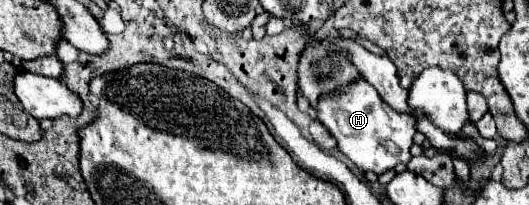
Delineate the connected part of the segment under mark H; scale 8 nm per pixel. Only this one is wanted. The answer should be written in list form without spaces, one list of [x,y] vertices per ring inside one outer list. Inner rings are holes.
[[[351,81],[351,85],[341,87],[339,91],[331,91],[327,95],[319,97],[319,103],[315,107],[317,121],[327,127],[327,131],[335,137],[337,149],[349,157],[359,169],[363,171],[373,171],[377,175],[393,169],[399,163],[407,163],[411,159],[411,145],[413,145],[413,135],[415,131],[415,117],[409,113],[399,113],[383,99],[379,99],[379,93],[375,87],[371,87],[367,81]],[[385,141],[393,141],[401,153],[397,157],[389,155],[385,149]]]

